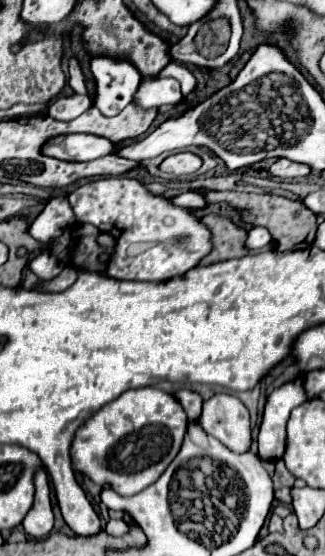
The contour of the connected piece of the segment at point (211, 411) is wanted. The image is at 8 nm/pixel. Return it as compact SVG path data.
M216 394L204 402L200 426L236 454L250 452L252 428L248 408L230 394Z

